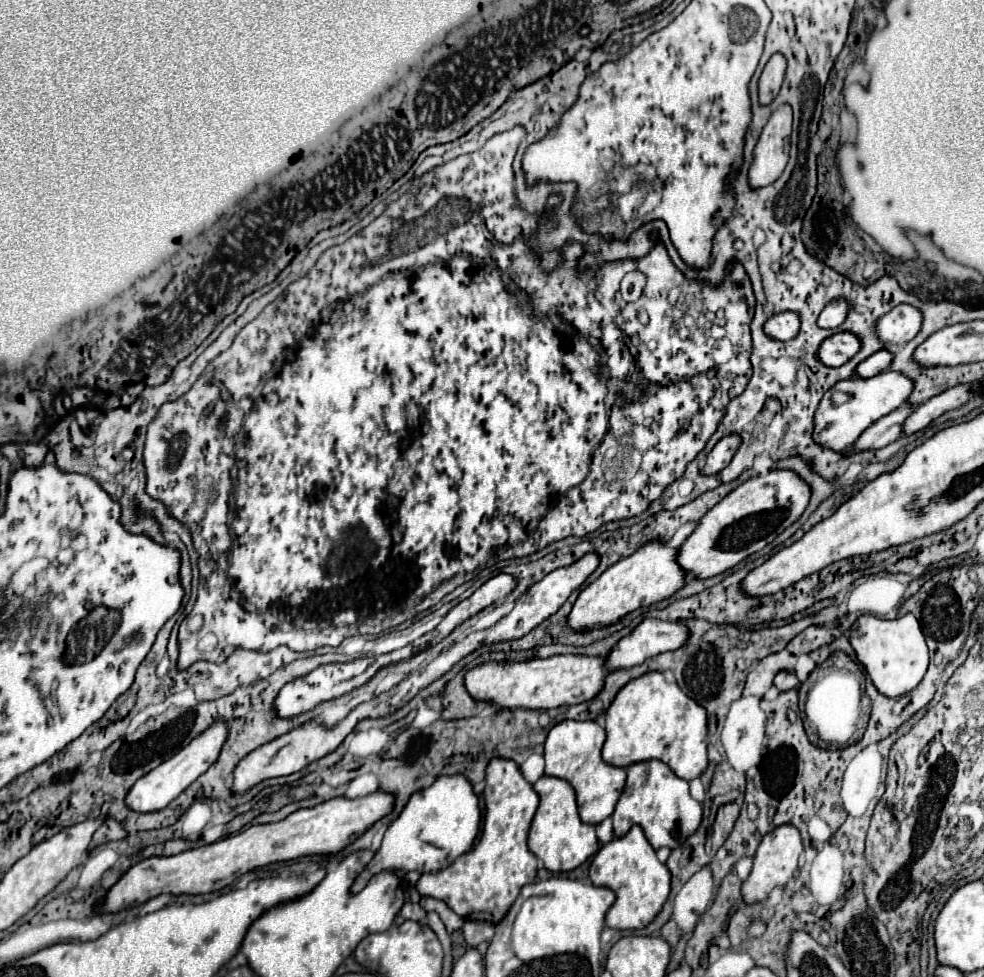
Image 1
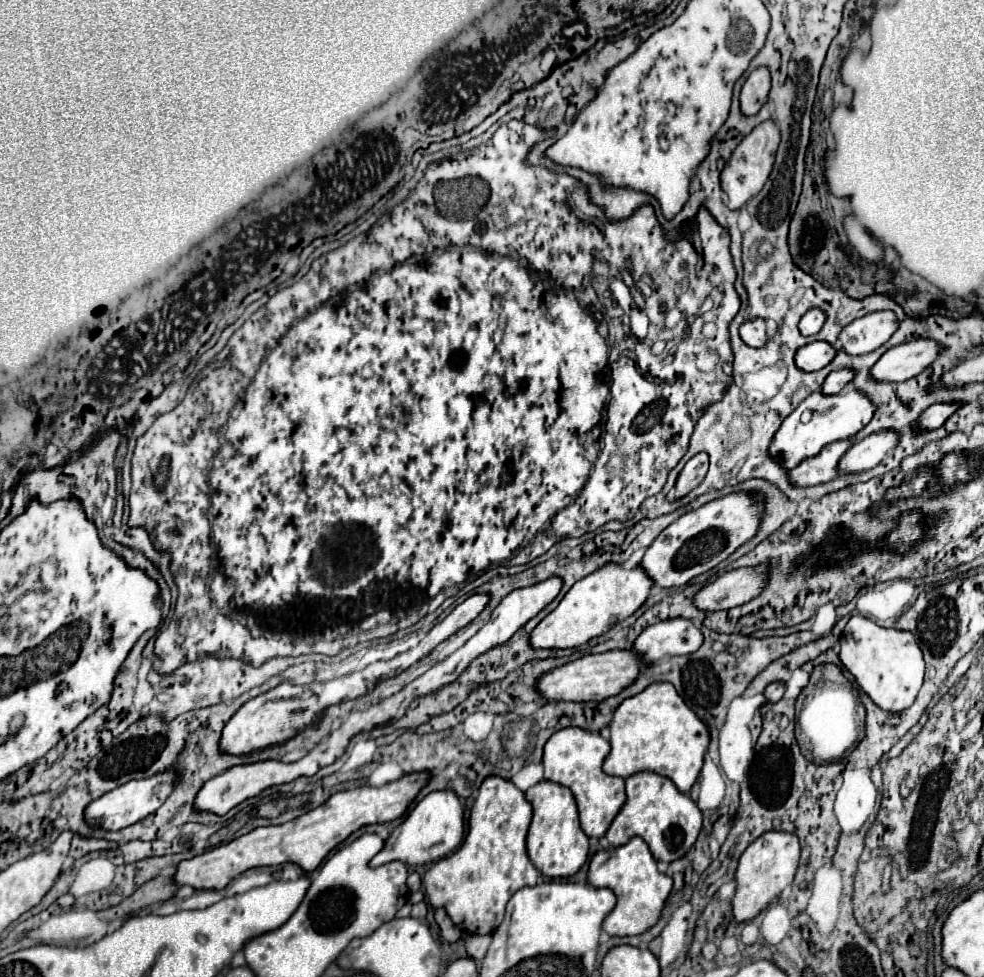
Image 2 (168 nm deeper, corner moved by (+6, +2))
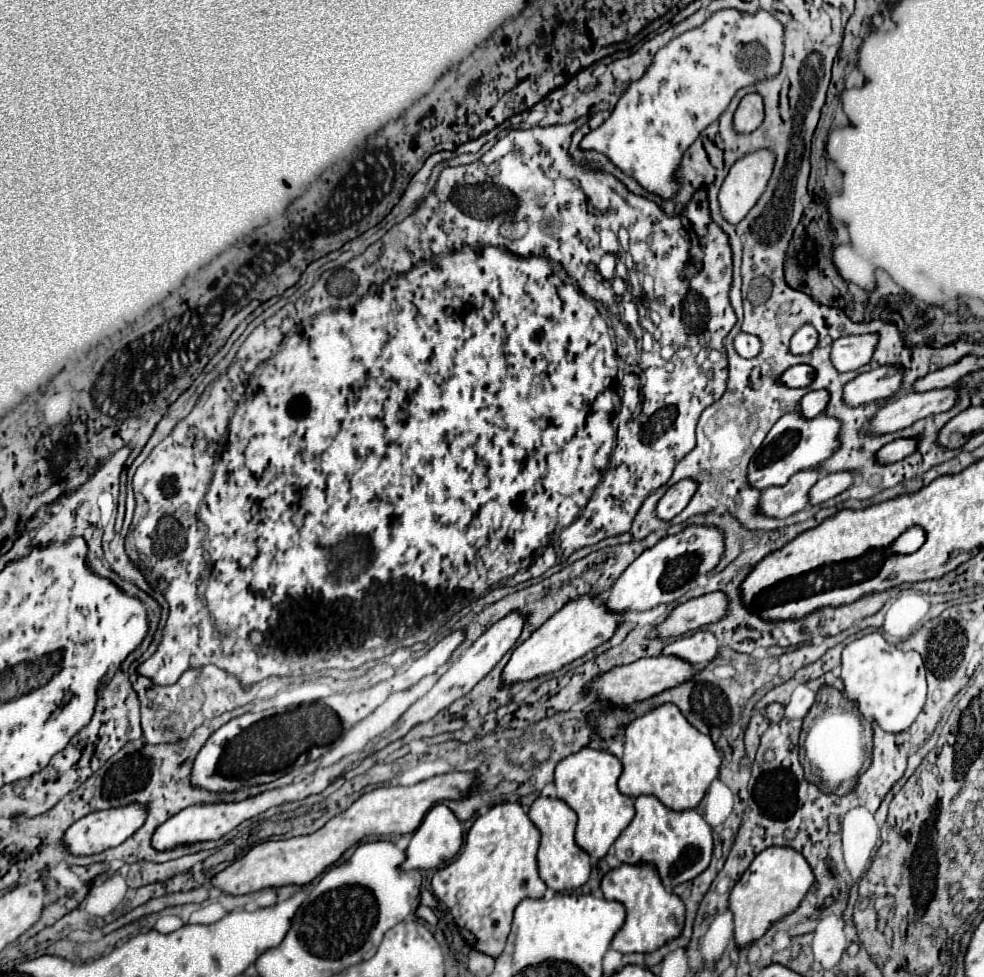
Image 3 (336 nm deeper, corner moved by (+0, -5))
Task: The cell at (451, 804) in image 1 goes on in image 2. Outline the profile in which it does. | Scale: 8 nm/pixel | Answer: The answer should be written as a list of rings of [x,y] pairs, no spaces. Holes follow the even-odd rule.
[[[451,790],[431,792],[393,830],[383,850],[371,860],[371,866],[381,866],[395,860],[405,864],[427,864],[451,854],[461,844],[461,840],[463,840],[463,806],[459,798]]]

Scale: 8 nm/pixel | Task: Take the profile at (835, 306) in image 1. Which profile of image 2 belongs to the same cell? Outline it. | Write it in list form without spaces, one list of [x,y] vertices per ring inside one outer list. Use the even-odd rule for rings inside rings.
[[[813,308],[813,310],[805,312],[803,318],[799,320],[799,332],[801,332],[801,336],[813,336],[813,334],[817,334],[821,330],[823,322],[825,322],[825,314],[819,308]]]

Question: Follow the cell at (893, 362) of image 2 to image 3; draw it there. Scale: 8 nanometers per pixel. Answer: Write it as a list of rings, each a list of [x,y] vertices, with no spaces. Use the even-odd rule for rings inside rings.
[[[883,365],[857,375],[845,385],[845,403],[851,407],[865,405],[879,399],[889,399],[903,385],[901,365]]]

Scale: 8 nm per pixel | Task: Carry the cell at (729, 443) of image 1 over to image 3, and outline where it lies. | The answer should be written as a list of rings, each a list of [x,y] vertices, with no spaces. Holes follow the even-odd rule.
[[[683,479],[675,483],[673,487],[669,487],[657,505],[657,517],[671,521],[675,515],[679,515],[689,505],[695,491],[697,491],[697,481],[693,479]]]

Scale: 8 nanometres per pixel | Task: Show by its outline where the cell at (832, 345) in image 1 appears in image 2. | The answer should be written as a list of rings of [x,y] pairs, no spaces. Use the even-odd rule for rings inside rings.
[[[811,342],[797,350],[795,366],[803,372],[815,372],[825,368],[835,356],[835,348],[827,342]]]

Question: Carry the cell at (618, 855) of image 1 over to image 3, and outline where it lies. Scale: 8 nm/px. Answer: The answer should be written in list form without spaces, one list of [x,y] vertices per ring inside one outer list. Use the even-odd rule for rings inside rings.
[[[623,863],[611,869],[601,881],[601,891],[605,899],[621,901],[627,911],[625,925],[615,933],[611,941],[611,947],[619,953],[651,953],[683,931],[685,905],[675,893],[663,887],[659,873],[651,863]]]

